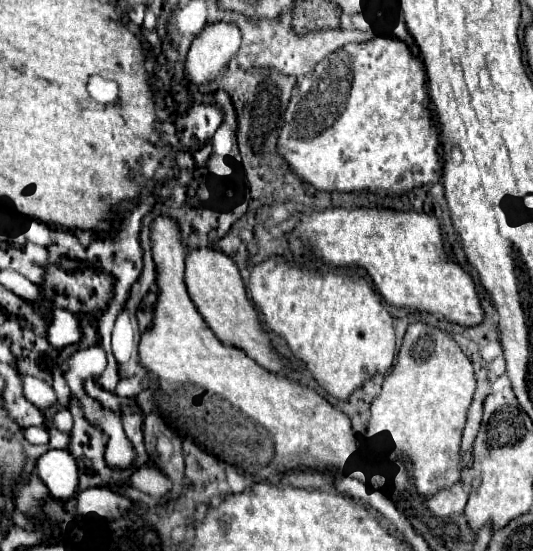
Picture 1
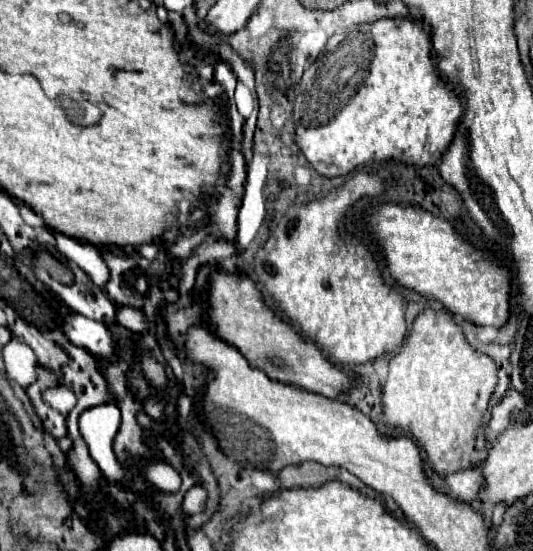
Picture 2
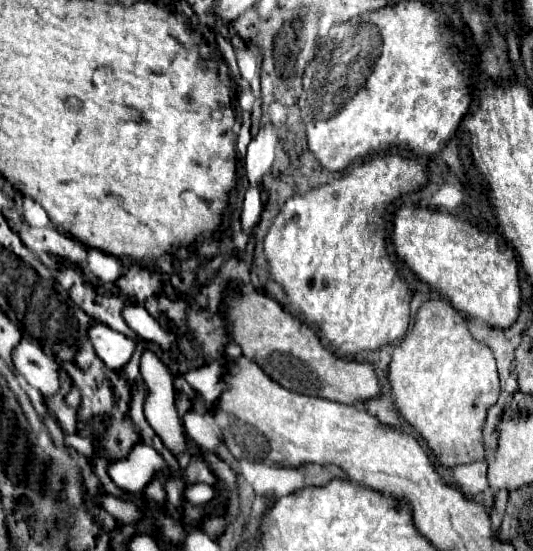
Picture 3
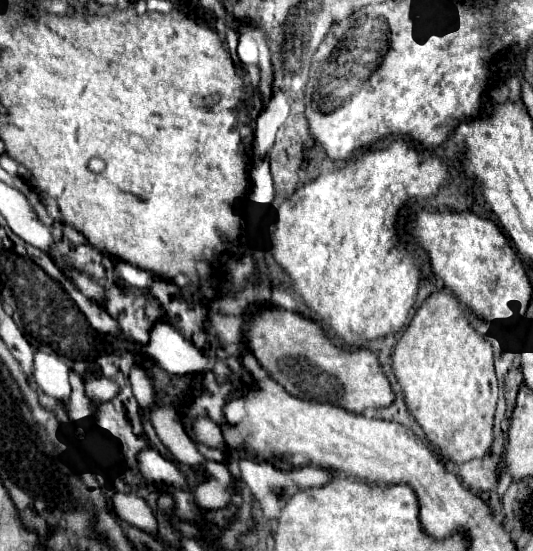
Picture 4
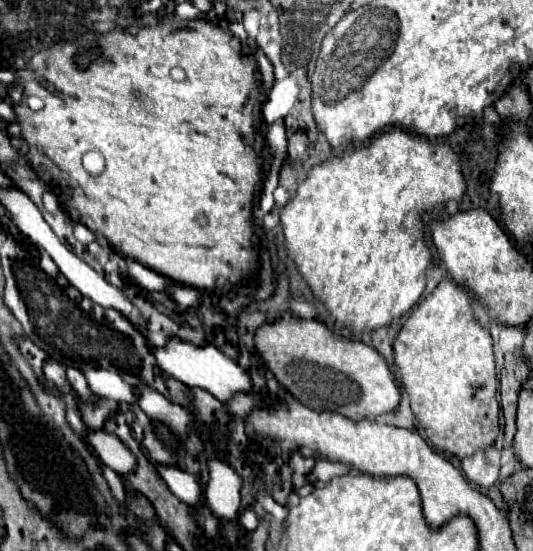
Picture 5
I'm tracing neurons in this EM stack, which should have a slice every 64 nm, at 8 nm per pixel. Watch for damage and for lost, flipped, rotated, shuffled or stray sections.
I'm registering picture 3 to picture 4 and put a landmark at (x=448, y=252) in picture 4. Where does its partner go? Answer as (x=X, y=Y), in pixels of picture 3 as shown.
(x=448, y=252)

